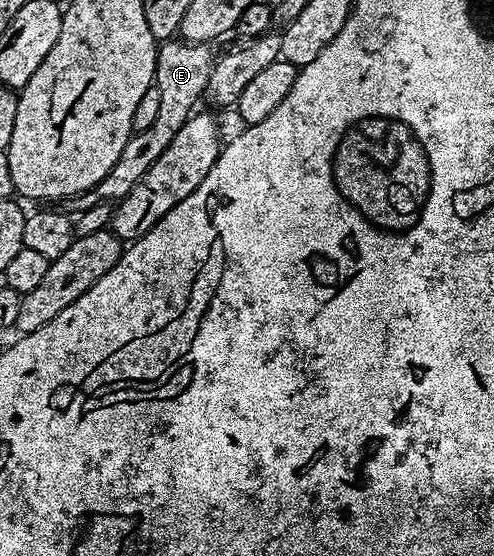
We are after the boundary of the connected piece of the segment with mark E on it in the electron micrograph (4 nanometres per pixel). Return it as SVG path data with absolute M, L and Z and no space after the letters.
M177 37L158 46L157 64L153 74L153 82L159 89L159 110L155 121L151 121L147 129L136 132L127 141L127 145L123 145L119 161L115 161L115 165L107 173L107 177L103 177L103 181L99 181L92 189L83 191L80 195L68 195L66 199L60 200L60 210L70 217L75 217L81 211L91 209L93 205L123 200L127 193L131 193L131 189L135 189L135 185L144 177L147 169L151 169L151 165L159 161L163 149L171 145L175 133L179 133L179 129L183 129L183 125L187 125L187 121L198 110L197 102L202 102L207 81L215 66L213 49L208 43L186 43Z

